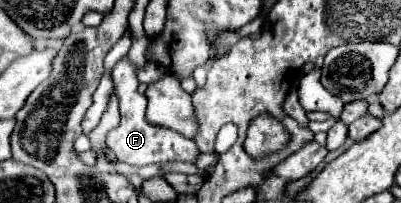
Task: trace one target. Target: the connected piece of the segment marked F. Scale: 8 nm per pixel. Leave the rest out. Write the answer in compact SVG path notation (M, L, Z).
M123 58L117 62L113 68L113 82L115 90L119 96L119 110L121 110L121 122L117 128L113 128L107 134L107 148L117 156L117 160L133 164L133 166L147 166L147 164L159 164L159 162L189 162L193 164L199 158L199 150L193 140L167 130L167 128L157 128L151 126L145 120L145 108L147 108L147 98L145 94L137 92L137 76L135 76L135 66Z

